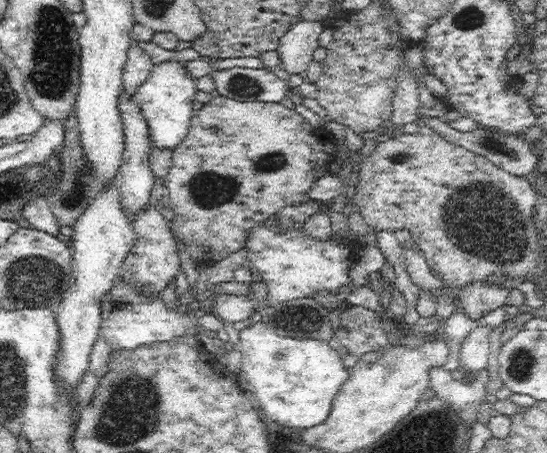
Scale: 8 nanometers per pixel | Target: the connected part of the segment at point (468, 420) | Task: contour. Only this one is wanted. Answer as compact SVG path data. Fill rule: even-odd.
M443 367L429 371L429 387L458 414L464 425L471 428L477 422L480 404L486 400L485 389L489 382L489 371L485 368L467 385L456 380L454 375Z

